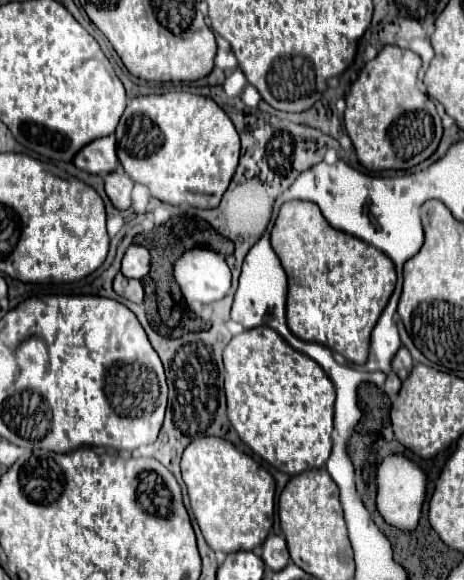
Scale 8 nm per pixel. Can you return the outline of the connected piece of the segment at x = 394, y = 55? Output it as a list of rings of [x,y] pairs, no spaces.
[[[384,46],[374,60],[370,60],[364,70],[360,72],[358,80],[352,84],[350,94],[346,96],[346,112],[344,112],[344,126],[352,144],[356,148],[358,162],[372,172],[380,170],[408,170],[418,166],[420,162],[428,160],[440,144],[442,138],[442,120],[436,112],[434,102],[418,88],[418,70],[422,60],[412,50],[402,50],[398,46]]]

